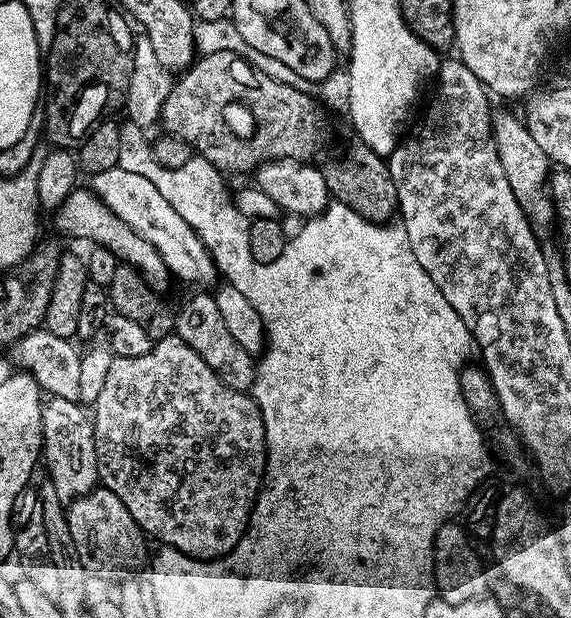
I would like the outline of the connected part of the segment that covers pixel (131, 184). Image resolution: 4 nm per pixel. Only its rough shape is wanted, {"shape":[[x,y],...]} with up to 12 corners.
{"shape":[[120,165],[90,188],[162,255],[169,274],[208,287],[217,262],[150,179]]}

